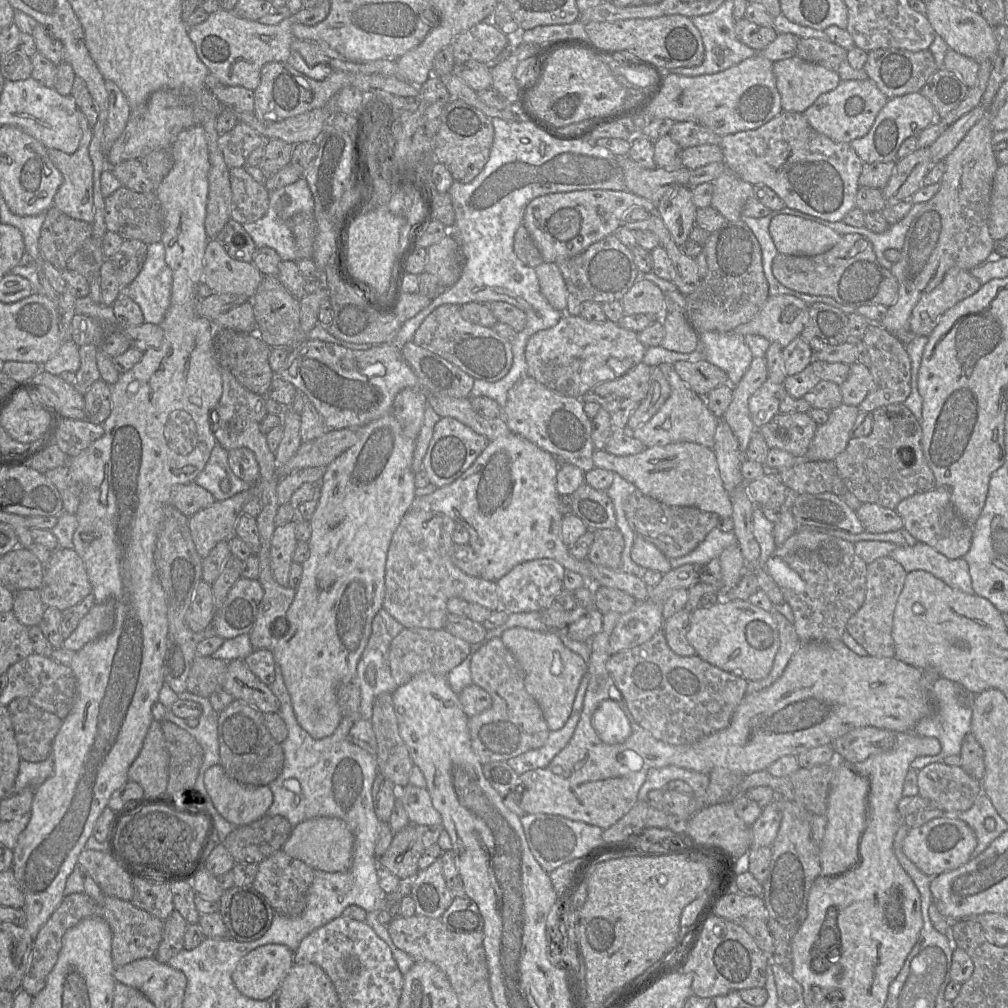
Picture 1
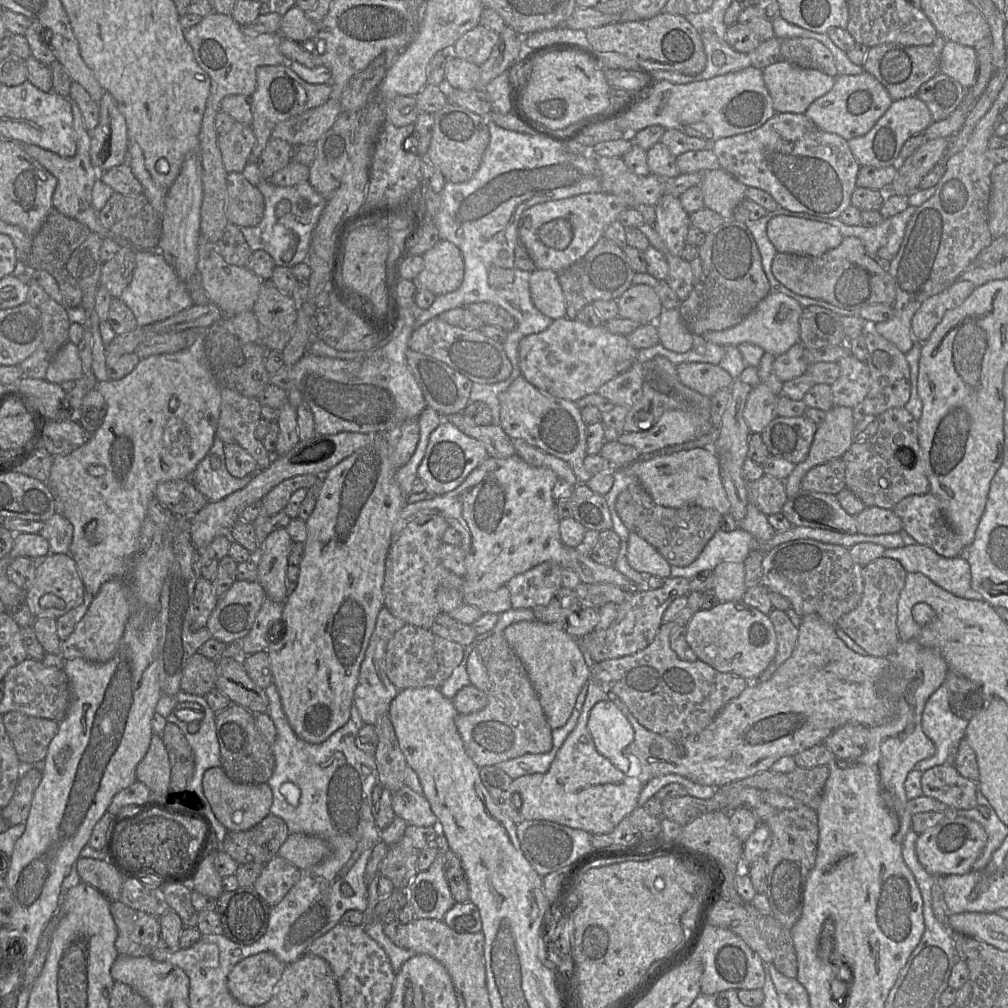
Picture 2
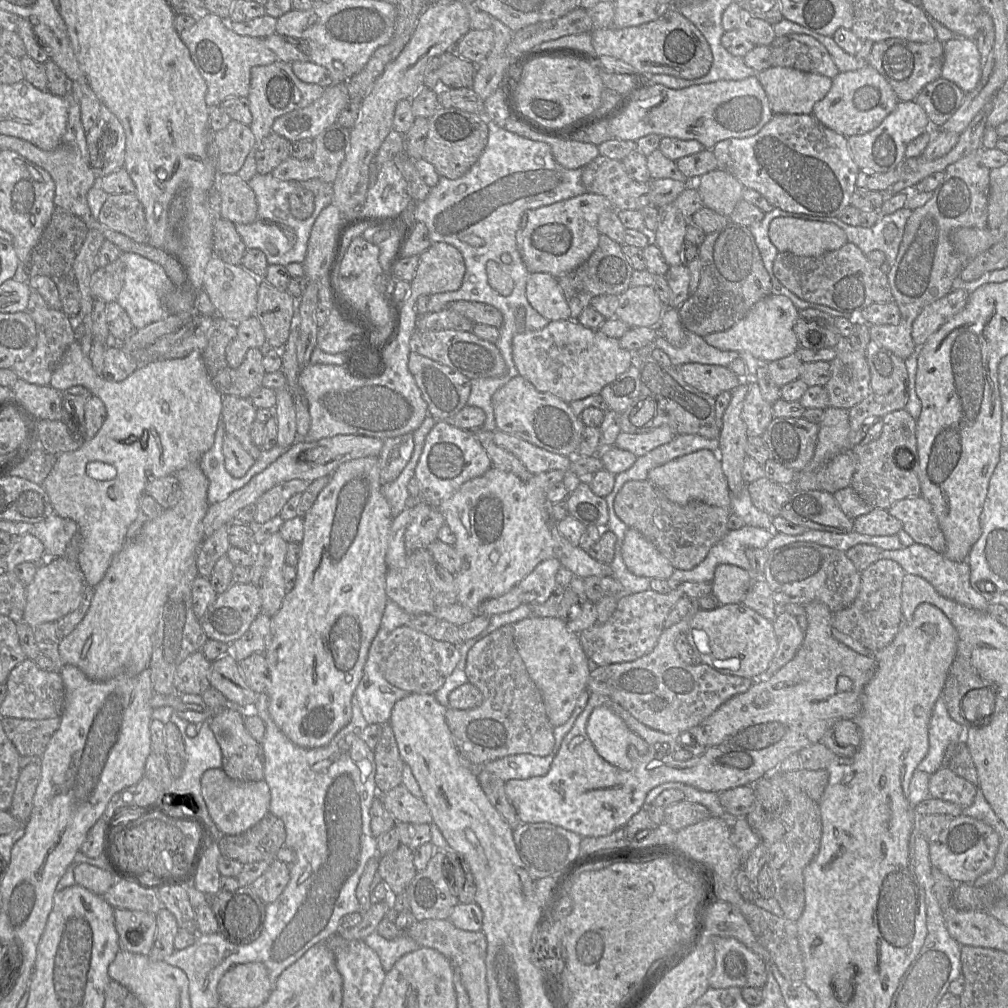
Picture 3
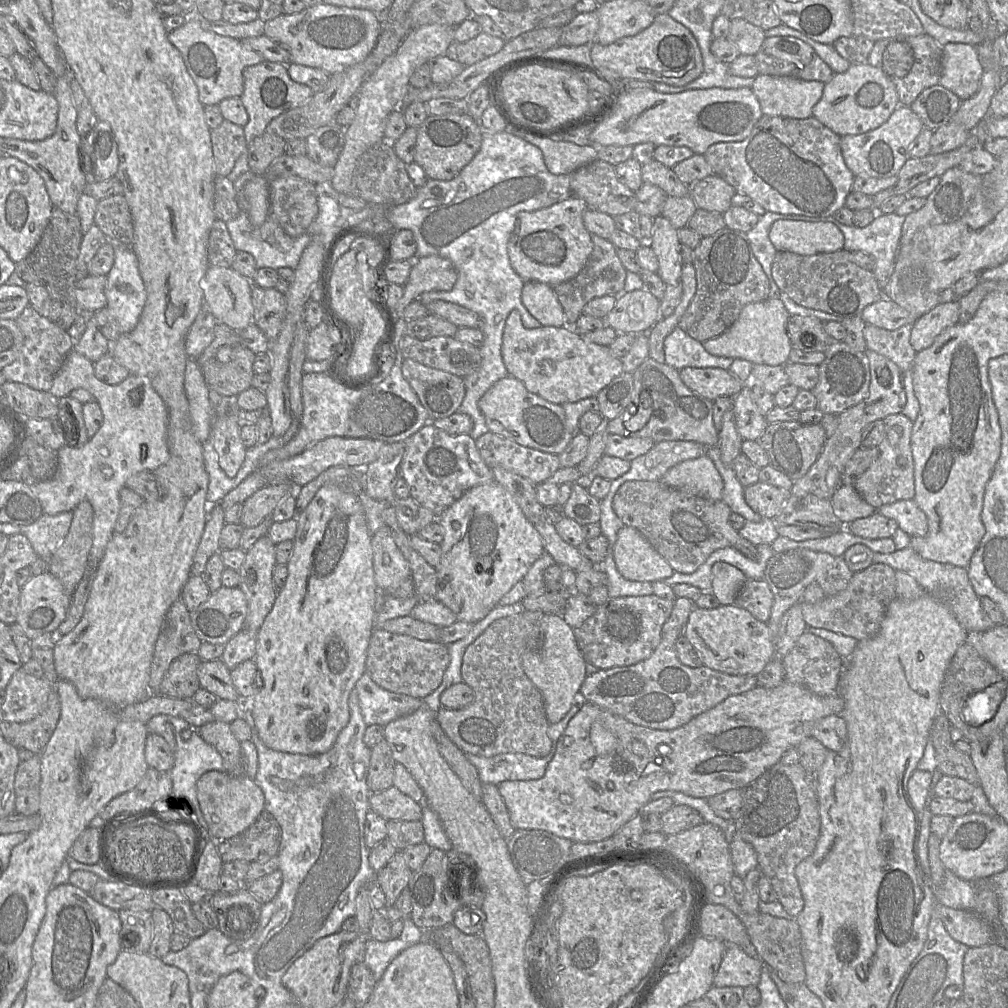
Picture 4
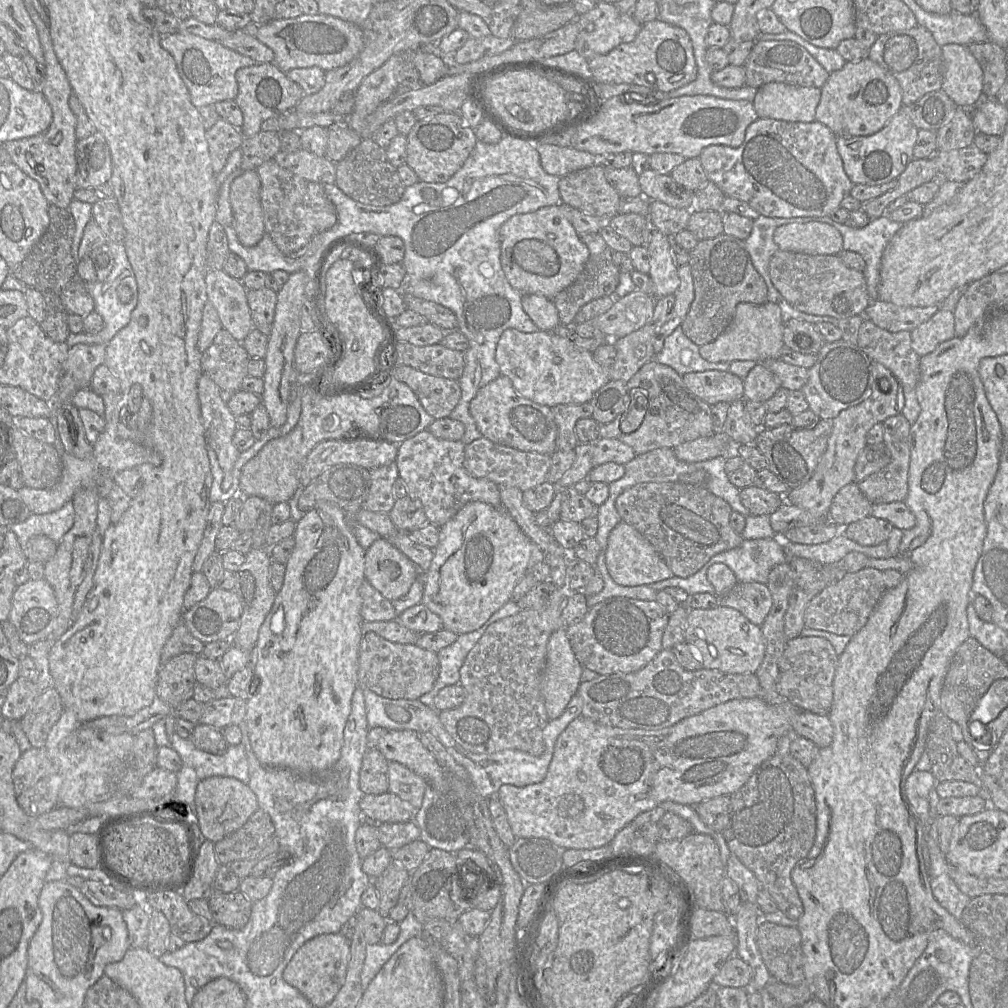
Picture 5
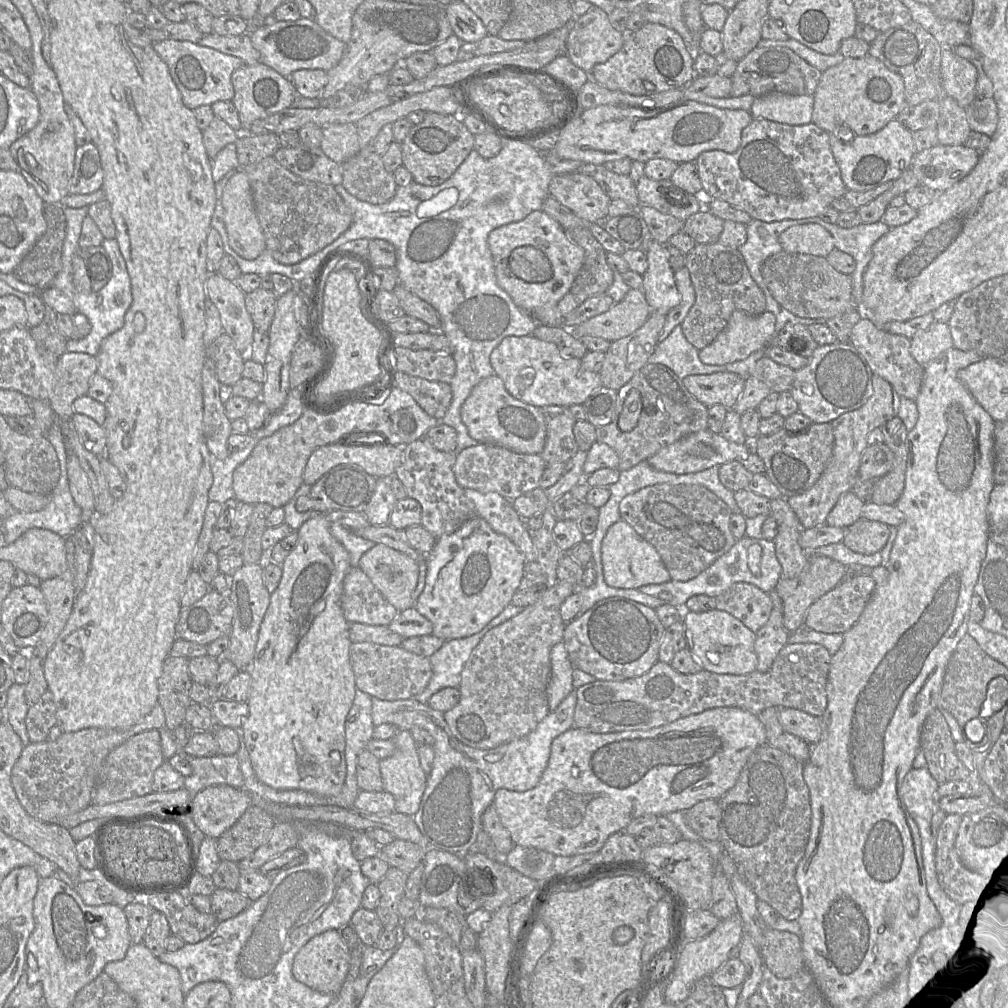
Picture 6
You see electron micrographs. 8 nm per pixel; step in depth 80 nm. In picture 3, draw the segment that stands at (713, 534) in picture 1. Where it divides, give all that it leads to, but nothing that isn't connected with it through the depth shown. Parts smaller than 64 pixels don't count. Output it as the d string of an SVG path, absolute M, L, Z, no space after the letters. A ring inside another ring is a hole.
M744 525L738 530L731 530L716 543L706 558L691 570L675 569L668 579L674 586L683 582L713 582L715 569L721 564L731 564L748 571L751 575L751 566L745 551L748 548L765 549L773 538L773 530Z

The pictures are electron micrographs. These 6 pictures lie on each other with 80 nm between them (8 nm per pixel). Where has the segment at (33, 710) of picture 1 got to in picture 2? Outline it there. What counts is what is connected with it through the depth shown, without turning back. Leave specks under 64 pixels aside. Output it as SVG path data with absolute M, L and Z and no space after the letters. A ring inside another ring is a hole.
M17 711L4 714L3 722L20 762L44 761L50 742L58 732L59 722Z

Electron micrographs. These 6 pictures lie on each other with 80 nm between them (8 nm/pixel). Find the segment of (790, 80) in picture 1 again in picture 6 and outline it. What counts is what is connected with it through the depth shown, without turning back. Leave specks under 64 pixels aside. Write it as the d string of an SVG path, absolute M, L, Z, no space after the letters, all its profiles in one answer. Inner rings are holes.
M772 92L756 97L750 114L753 119L766 119L788 125L812 122L813 95L790 95Z

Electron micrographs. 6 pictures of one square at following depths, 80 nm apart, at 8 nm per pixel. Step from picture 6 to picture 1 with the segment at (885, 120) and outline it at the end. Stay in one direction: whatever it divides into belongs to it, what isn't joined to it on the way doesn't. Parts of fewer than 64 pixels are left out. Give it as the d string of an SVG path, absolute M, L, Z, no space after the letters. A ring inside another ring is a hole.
M841 80L832 91L821 94L802 114L819 133L836 142L851 141L865 136L888 98L871 80Z

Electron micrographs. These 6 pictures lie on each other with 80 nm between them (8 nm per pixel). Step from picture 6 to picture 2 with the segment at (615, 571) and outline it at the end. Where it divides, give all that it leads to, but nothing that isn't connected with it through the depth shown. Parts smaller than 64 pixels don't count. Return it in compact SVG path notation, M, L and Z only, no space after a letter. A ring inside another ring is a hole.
M634 532L629 533L627 560L629 565L639 573L647 573L667 579L671 577L671 565L658 552Z

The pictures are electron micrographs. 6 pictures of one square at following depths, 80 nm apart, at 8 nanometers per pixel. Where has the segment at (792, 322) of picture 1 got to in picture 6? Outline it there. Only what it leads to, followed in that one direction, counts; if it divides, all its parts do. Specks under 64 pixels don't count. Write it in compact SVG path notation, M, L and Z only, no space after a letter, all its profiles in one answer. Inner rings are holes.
M735 310L715 340L699 351L699 358L707 365L743 360L752 352L768 347L776 335L775 322L775 315L767 310L756 316Z

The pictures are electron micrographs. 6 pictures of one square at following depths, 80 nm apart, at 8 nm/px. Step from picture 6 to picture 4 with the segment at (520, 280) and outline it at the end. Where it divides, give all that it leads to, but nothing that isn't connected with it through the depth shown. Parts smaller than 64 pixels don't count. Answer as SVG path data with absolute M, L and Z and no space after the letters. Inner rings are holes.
M575 196L535 211L522 211L516 216L507 251L514 271L524 280L556 286L574 278L593 251L592 235L583 222L588 207Z

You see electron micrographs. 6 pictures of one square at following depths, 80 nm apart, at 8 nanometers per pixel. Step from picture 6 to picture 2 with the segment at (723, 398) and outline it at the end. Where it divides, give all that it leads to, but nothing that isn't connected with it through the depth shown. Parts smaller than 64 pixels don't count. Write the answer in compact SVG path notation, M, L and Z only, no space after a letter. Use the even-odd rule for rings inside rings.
M683 362L676 365L676 371L685 386L709 397L718 390L730 389L735 380L719 364Z

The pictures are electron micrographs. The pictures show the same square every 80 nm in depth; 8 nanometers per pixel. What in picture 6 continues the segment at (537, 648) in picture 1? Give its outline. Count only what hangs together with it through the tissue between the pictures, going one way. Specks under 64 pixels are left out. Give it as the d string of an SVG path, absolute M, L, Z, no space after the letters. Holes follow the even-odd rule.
M563 641L550 651L551 674L546 689L549 710L555 710L561 701L574 689L572 673L574 667Z

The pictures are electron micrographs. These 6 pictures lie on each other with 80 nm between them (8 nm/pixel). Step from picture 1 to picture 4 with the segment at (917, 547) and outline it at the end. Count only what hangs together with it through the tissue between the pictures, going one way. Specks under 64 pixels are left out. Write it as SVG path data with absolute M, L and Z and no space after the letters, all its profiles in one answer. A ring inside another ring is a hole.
M911 547L889 554L874 553L872 564L876 563L886 564L895 571L905 572L915 578L926 593L948 606L967 632L983 632L995 626L983 610L980 598L971 586L967 568L926 560Z

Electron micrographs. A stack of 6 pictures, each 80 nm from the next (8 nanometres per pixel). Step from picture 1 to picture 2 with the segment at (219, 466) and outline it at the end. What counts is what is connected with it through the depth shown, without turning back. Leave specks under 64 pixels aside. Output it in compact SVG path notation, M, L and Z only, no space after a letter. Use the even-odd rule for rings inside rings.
M215 437L212 447L190 476L196 489L206 497L208 502L218 502L242 489L257 474L253 472L243 478L232 476L226 468L224 445L220 438ZM213 455L217 455L220 459L221 464L218 469L213 469L211 466Z

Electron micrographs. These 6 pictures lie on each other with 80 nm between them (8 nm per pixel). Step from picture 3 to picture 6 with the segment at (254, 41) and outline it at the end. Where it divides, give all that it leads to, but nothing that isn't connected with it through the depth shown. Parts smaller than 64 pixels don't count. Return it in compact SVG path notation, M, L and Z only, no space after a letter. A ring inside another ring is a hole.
M164 40L154 43L153 48L167 64L170 75L187 108L194 110L202 105L211 106L217 101L231 101L233 99L234 88L231 75L236 69L245 66L244 61L240 58L191 41Z

